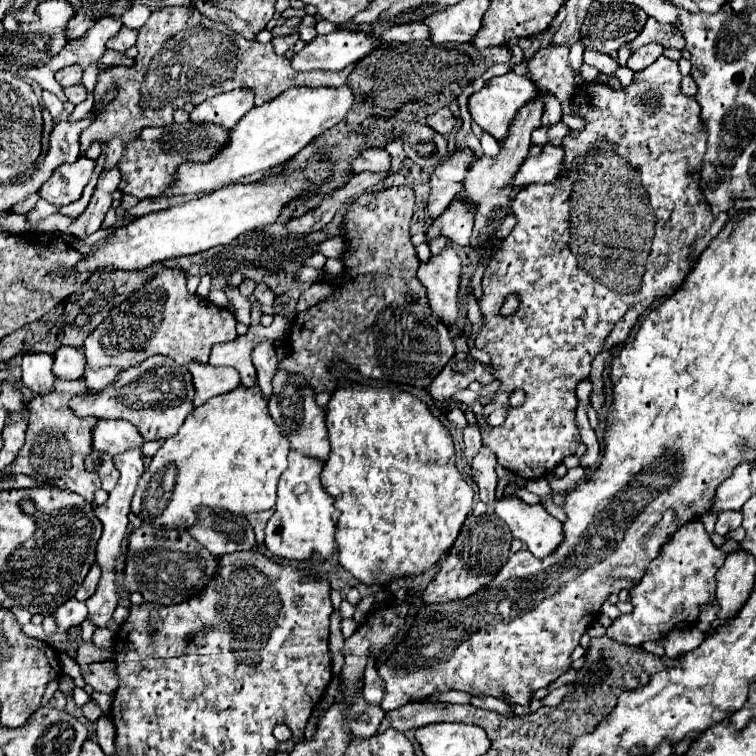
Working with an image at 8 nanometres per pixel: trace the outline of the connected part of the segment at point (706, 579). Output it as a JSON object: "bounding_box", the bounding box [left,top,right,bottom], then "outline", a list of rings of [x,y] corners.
{"bounding_box":[606,520,726,646],"outline":[[[700,520],[682,526],[674,538],[662,546],[662,552],[650,562],[644,578],[629,590],[634,612],[614,620],[606,630],[606,636],[618,644],[640,646],[646,640],[664,640],[674,628],[696,624],[702,606],[714,602],[714,574],[724,564],[724,560],[726,554],[710,542]]]}

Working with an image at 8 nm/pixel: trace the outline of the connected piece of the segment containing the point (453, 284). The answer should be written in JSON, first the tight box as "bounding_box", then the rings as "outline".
{"bounding_box":[416,246,460,326],"outline":[[[446,246],[440,254],[420,262],[416,278],[424,284],[434,316],[450,326],[458,316],[458,284],[460,284],[460,258],[452,246]]]}

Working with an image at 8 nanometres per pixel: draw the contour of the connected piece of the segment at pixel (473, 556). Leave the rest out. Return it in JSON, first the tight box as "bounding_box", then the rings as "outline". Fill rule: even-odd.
{"bounding_box":[422,510,512,604],"outline":[[[488,510],[482,516],[468,516],[468,520],[460,530],[460,536],[452,546],[452,552],[442,562],[438,574],[424,590],[422,600],[428,604],[448,602],[478,592],[480,588],[484,588],[484,584],[488,584],[488,580],[492,580],[492,576],[496,576],[498,568],[506,564],[510,556],[510,544],[512,544],[512,532],[504,524],[504,520],[500,520],[494,512]]]}

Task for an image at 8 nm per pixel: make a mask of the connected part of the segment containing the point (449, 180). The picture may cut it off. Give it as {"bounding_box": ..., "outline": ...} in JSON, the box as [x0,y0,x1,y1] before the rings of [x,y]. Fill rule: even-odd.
{"bounding_box":[428,148,474,218],"outline":[[[456,148],[448,160],[438,164],[430,176],[430,196],[428,210],[432,218],[440,216],[454,196],[464,190],[464,176],[468,166],[474,162],[474,152],[470,148]]]}

